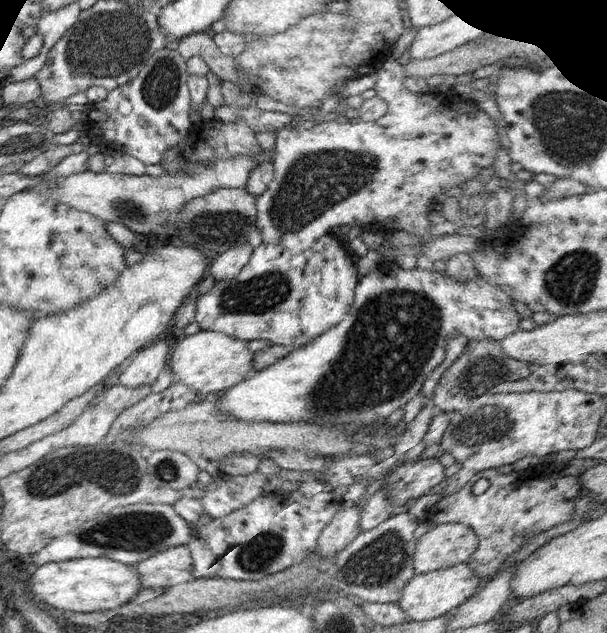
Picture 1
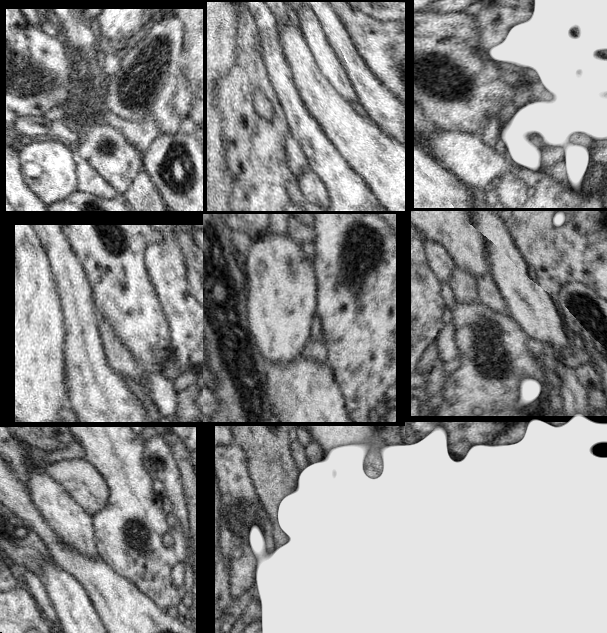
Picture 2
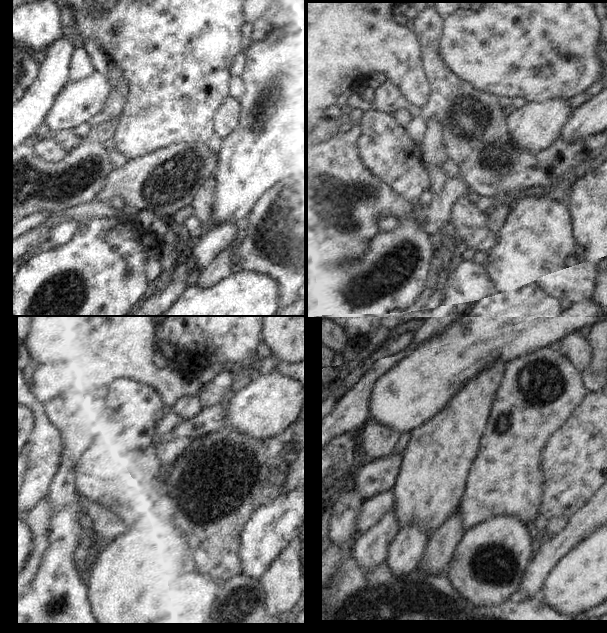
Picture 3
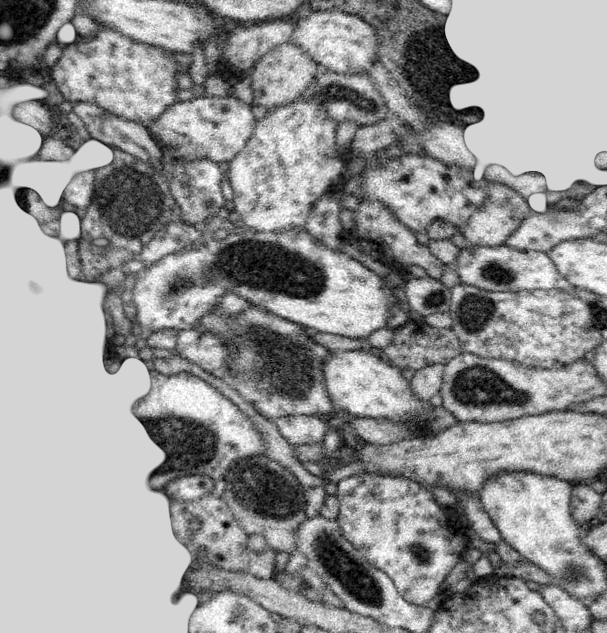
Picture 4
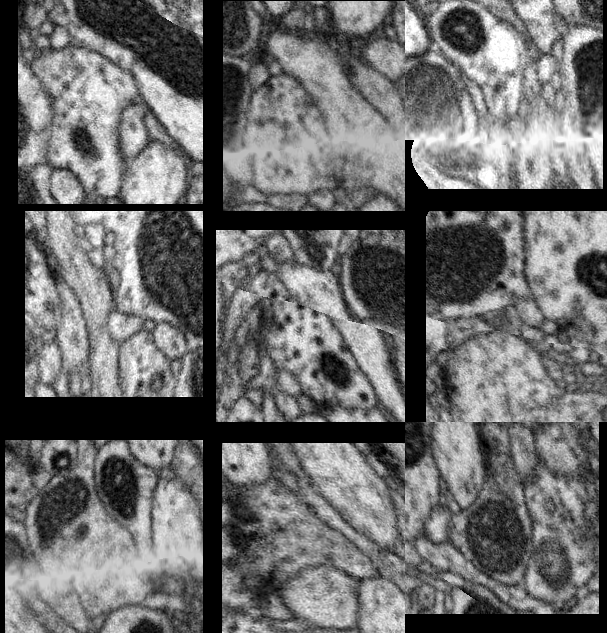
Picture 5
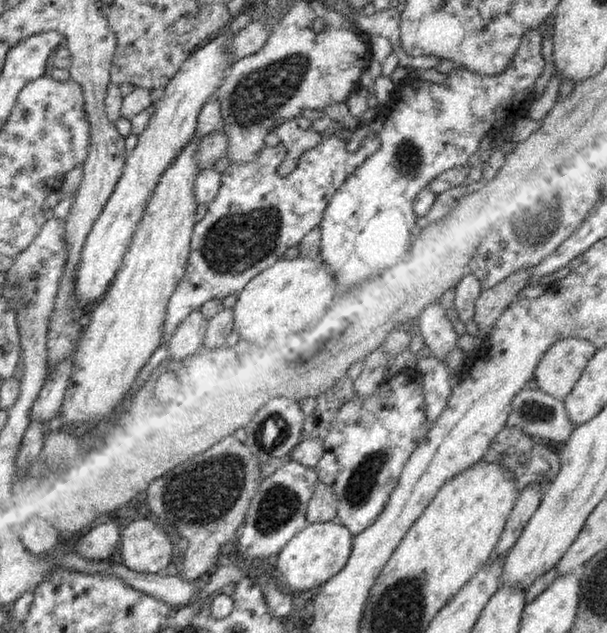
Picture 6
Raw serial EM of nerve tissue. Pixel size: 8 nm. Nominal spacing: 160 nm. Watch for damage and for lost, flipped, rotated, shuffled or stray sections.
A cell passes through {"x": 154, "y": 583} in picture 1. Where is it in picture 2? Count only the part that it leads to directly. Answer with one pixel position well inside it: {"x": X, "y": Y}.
{"x": 88, "y": 180}

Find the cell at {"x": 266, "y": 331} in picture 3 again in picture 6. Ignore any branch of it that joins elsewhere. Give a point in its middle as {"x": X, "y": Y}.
{"x": 562, "y": 367}

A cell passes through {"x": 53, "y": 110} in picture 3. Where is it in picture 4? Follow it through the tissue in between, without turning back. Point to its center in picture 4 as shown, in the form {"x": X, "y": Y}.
{"x": 227, "y": 615}

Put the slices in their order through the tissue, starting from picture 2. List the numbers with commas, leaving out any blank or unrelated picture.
2, 6, 1, 5, 4, 3

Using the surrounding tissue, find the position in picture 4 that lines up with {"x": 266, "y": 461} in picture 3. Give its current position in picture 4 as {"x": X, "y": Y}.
{"x": 423, "y": 31}

